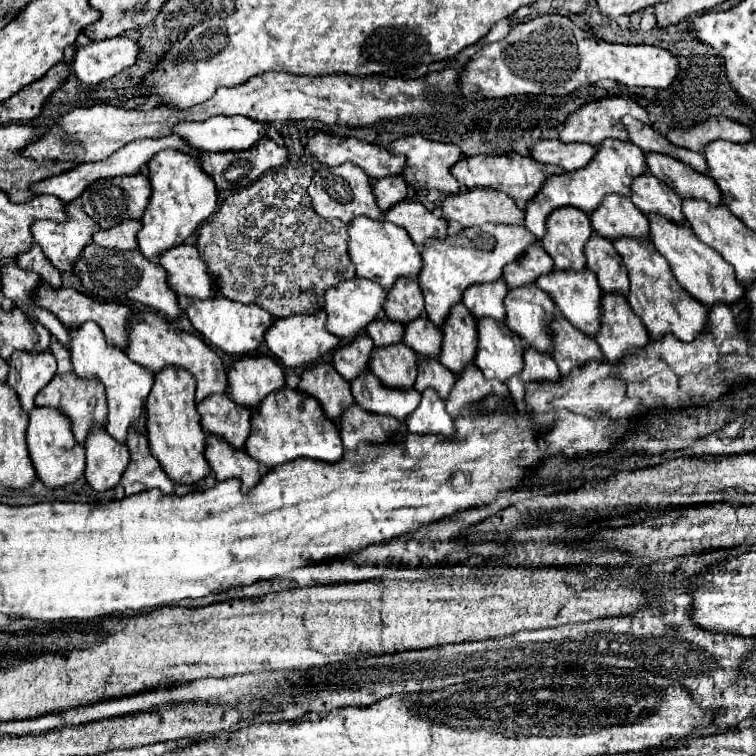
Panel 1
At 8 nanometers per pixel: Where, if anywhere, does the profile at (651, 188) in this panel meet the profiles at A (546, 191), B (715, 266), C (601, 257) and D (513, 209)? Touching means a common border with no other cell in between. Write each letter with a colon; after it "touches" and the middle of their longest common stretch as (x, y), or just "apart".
A: touches (633, 180)
B: touches (667, 220)
C: apart
D: apart

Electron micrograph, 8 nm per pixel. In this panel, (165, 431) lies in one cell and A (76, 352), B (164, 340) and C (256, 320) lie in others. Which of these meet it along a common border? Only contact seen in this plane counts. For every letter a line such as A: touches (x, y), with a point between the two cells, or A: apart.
A: touches (145, 404)
B: touches (187, 371)
C: apart

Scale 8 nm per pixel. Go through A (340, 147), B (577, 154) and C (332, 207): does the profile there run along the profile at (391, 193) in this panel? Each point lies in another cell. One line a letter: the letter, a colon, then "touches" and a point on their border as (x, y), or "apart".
A: touches (387, 176)
B: apart
C: touches (376, 199)

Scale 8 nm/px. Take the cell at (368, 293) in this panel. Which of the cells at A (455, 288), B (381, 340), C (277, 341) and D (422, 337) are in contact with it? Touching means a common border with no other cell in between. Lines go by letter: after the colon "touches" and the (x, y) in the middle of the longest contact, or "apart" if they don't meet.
A: apart
B: touches (370, 323)
C: touches (327, 328)
D: apart

